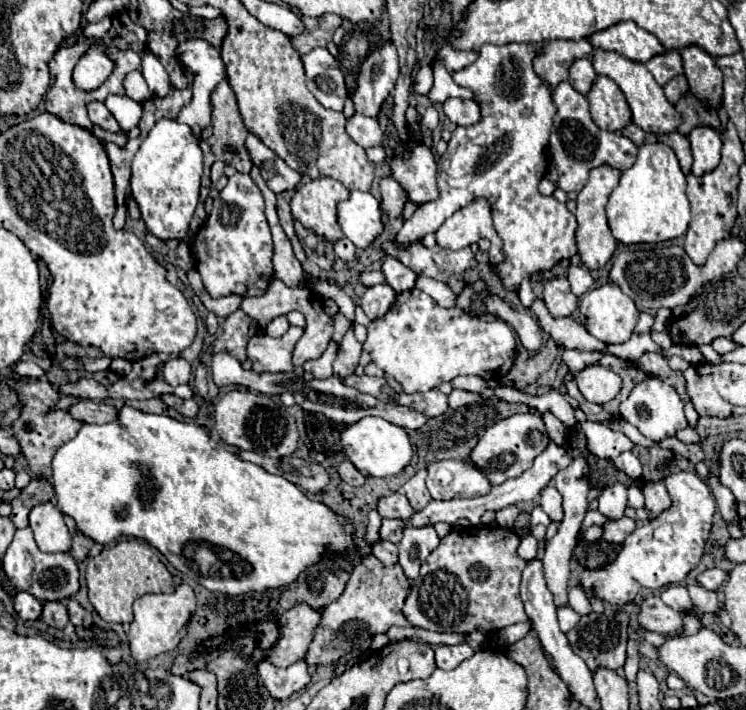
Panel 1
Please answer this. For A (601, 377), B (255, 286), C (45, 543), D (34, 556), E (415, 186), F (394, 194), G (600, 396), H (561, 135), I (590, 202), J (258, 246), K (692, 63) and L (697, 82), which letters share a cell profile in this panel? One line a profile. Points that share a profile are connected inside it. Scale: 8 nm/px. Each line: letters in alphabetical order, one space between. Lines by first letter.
A G
B J
C
D
E
F
H
I
K L

